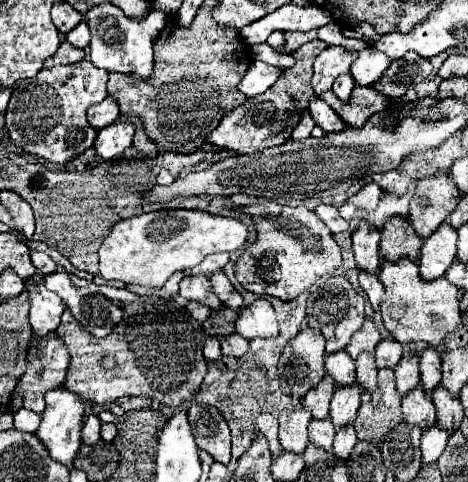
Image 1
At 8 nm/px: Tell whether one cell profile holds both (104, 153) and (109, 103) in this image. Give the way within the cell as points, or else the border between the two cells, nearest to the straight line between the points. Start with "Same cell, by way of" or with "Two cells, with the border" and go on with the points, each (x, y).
Two cells, with the border (98, 132), (101, 129), (107, 127), (107, 125), (111, 125), (111, 123), (116, 123), (118, 122), (118, 120), (122, 118)

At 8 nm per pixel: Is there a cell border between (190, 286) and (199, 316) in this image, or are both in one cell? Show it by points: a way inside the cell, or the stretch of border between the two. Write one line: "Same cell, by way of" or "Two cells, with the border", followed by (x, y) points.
Two cells, with the border (185, 302), (196, 301), (201, 305), (206, 305), (212, 311)

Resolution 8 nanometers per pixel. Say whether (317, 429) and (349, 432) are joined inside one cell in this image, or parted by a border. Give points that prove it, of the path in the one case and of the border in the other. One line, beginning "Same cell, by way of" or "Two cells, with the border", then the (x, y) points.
Two cells, with the border (332, 451), (336, 430)

